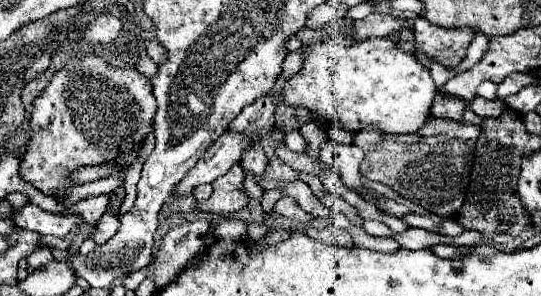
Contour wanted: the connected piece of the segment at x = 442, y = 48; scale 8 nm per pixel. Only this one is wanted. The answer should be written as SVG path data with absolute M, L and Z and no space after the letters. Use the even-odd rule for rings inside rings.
M422 17L414 21L414 29L414 43L420 55L444 67L456 67L464 59L466 49L474 37L474 31L468 27L444 29L428 23Z

